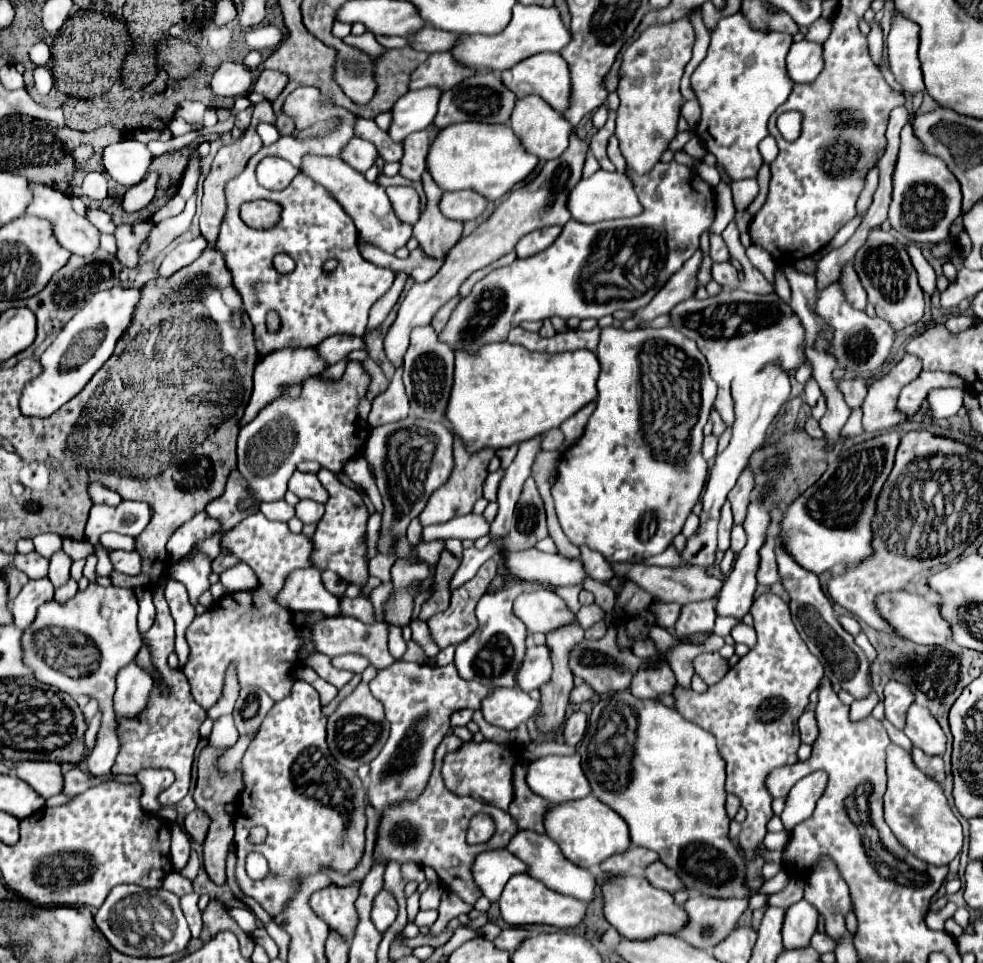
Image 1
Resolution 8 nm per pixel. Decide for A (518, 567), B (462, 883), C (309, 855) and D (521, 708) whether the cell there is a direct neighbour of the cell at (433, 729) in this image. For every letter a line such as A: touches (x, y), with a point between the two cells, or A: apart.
A: apart
B: touches (426, 781)
C: touches (366, 793)
D: touches (483, 698)

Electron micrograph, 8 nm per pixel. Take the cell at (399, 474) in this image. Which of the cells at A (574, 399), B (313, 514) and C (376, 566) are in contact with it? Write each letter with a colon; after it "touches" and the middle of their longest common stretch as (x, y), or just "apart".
A: touches (450, 429)
B: apart
C: touches (386, 555)

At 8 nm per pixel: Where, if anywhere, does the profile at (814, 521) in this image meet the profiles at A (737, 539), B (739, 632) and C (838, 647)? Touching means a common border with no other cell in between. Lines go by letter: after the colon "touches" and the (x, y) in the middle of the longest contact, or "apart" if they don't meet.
A: apart
B: apart
C: touches (796, 561)

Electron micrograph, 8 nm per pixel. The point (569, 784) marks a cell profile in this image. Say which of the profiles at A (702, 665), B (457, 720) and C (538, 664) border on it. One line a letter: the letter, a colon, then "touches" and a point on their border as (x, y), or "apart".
A: apart
B: apart
C: apart

